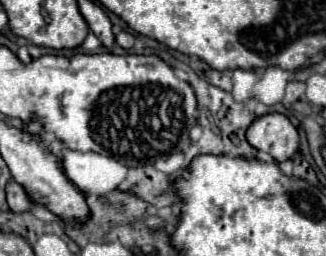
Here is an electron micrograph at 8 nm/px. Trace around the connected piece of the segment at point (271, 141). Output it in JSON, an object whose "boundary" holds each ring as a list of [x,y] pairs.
{"boundary":[[[266,114],[246,132],[248,142],[268,152],[276,162],[290,160],[298,150],[298,130],[284,114]]]}

